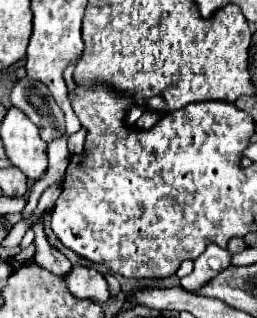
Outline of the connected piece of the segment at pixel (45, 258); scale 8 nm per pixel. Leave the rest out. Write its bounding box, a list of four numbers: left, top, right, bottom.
[32,218,72,276]

